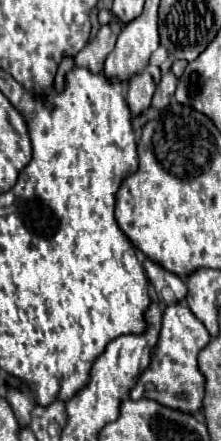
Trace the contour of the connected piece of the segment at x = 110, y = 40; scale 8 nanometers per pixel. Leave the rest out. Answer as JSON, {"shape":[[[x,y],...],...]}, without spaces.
{"shape":[[[114,17],[114,21],[108,23],[108,25],[100,25],[96,39],[94,39],[90,45],[86,45],[86,47],[74,57],[76,65],[80,65],[80,67],[90,67],[90,71],[102,71],[104,59],[106,59],[106,55],[114,49],[116,37],[118,37],[118,33],[120,33],[122,27],[124,27],[124,25],[122,25],[122,21],[120,21],[118,17]]]}

